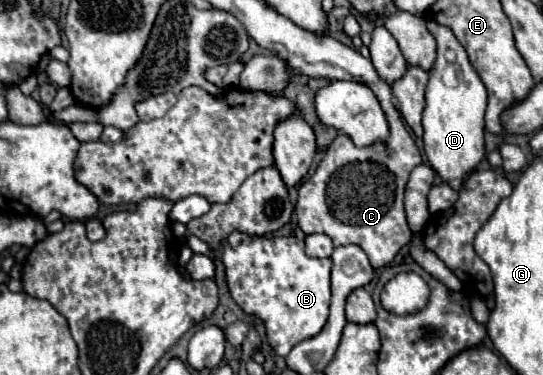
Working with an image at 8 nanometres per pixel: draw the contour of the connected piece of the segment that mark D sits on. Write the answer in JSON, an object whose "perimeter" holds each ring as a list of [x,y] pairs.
{"perimeter":[[[428,19],[428,31],[438,41],[438,57],[434,67],[430,69],[430,81],[426,87],[426,109],[422,117],[424,125],[424,153],[430,161],[430,167],[448,183],[454,191],[460,191],[466,183],[466,177],[478,167],[484,159],[484,111],[486,111],[486,89],[470,65],[470,59],[454,33],[434,21]]]}

